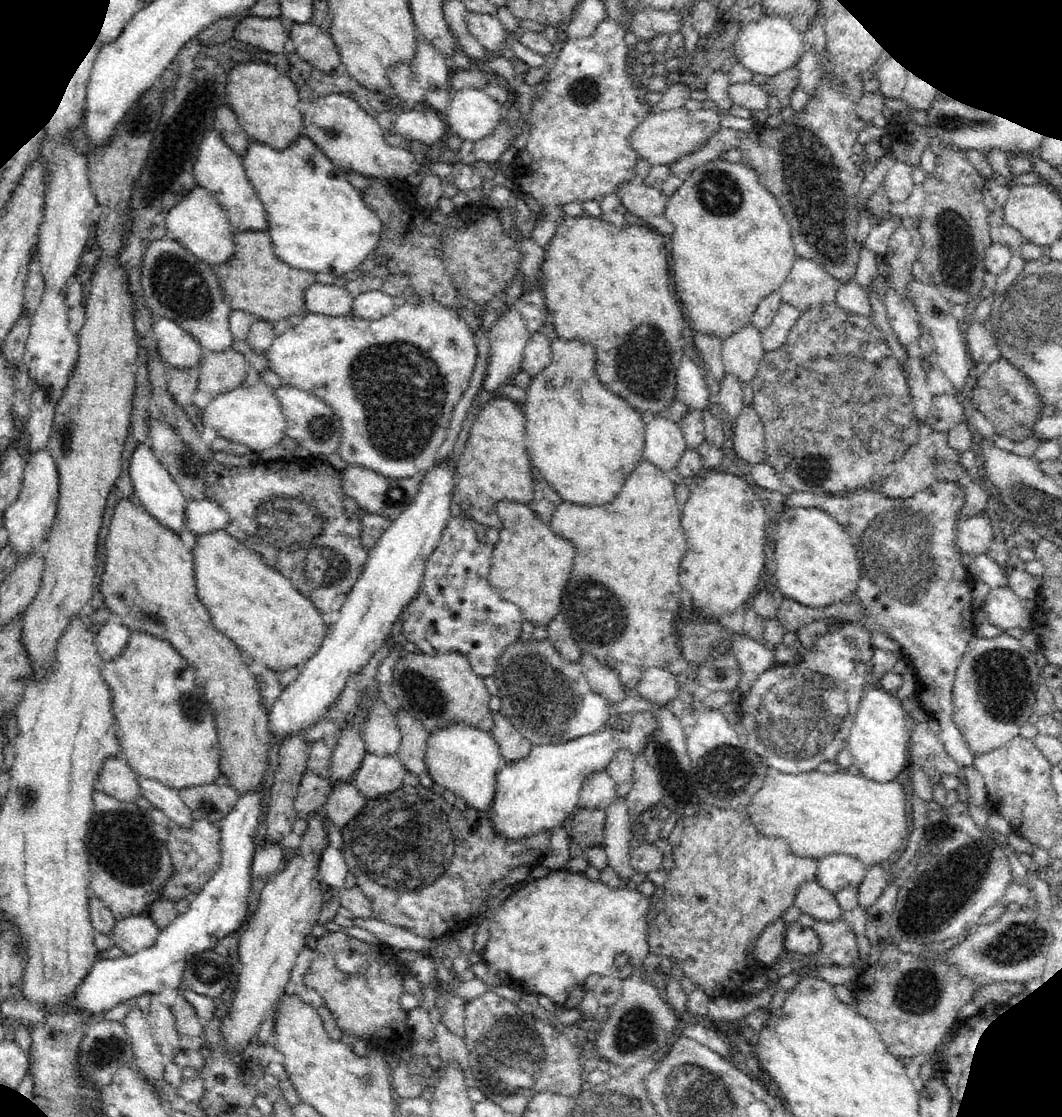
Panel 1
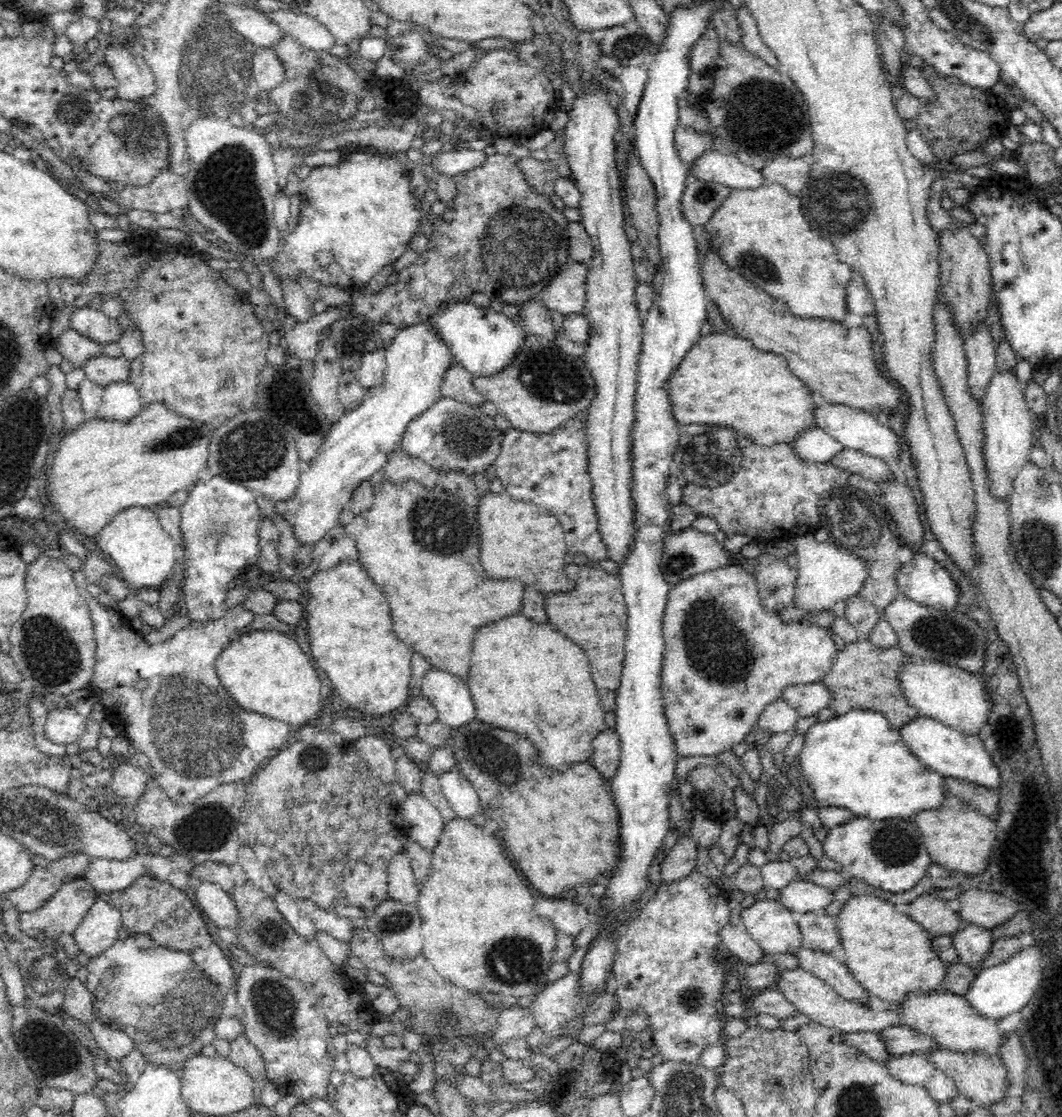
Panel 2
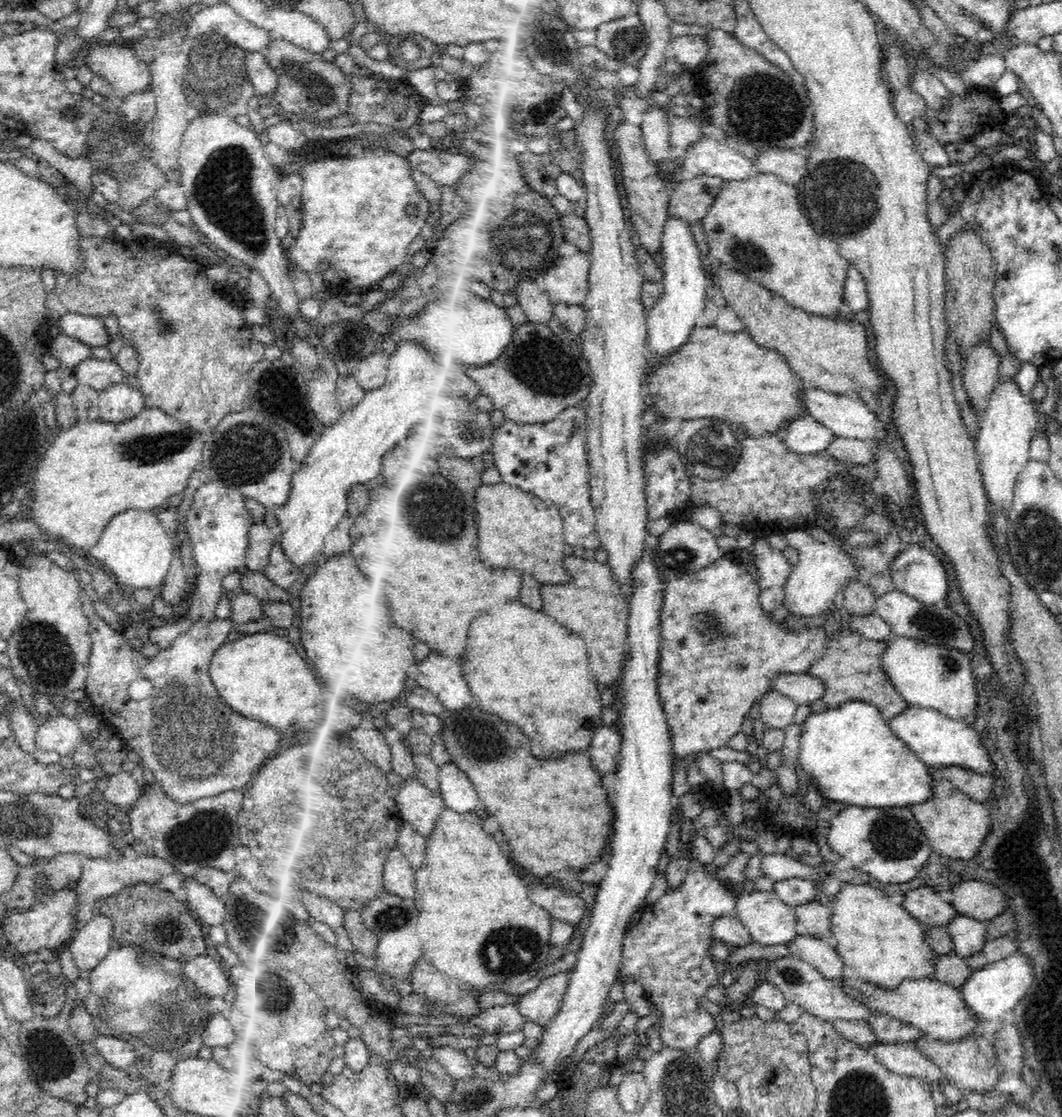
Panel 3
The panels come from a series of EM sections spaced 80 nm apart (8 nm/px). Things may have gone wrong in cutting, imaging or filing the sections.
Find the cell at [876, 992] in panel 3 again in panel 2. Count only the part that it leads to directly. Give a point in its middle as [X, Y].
[952, 1022]

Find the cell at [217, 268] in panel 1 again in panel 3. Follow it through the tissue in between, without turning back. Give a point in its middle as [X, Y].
[853, 670]

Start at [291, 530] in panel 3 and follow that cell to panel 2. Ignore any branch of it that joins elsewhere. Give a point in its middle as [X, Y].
[358, 447]

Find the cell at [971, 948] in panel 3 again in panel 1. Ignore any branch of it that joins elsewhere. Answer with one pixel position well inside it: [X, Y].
[296, 4]

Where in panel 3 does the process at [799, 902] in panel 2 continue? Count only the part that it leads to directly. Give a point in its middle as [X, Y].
[795, 892]

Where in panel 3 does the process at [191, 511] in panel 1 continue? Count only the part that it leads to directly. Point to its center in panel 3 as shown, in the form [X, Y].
[806, 436]

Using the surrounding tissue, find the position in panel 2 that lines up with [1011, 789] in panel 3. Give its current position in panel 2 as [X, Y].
[1009, 795]

